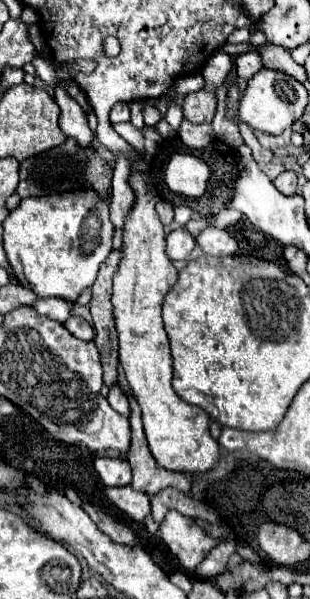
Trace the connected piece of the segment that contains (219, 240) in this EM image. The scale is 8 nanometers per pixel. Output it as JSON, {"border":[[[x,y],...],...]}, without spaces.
{"border":[[[205,227],[195,237],[195,241],[203,249],[203,253],[215,255],[215,257],[233,255],[237,251],[237,241],[225,229],[219,229],[219,227]]]}

